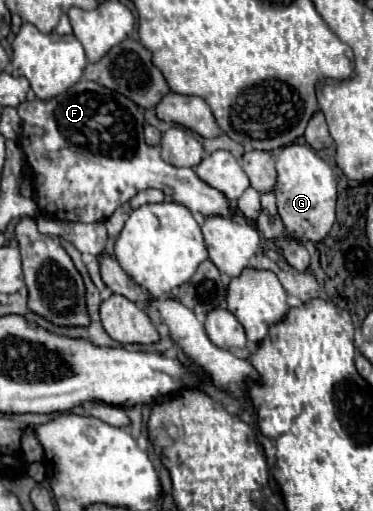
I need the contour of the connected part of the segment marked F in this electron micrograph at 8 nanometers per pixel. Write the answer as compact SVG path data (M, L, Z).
M82 78L72 88L62 92L58 98L20 104L18 114L22 118L20 146L36 176L38 208L42 212L50 212L44 216L52 220L104 222L120 204L126 204L132 196L146 188L162 190L174 202L186 206L192 214L200 214L204 218L232 218L236 212L230 200L220 190L202 182L192 168L176 168L160 158L160 146L146 146L142 110L136 104L132 104L132 100L128 100L126 96L120 96L118 92L104 88L98 82Z

